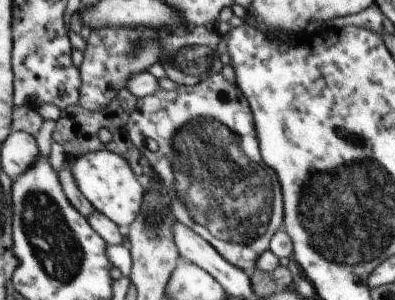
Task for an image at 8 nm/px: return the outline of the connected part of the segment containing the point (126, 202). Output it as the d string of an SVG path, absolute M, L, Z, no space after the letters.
M108 150L93 151L70 159L71 172L76 185L92 207L112 220L119 228L127 229L137 219L140 206L144 206L145 195L142 184L136 180L129 162L118 153Z

